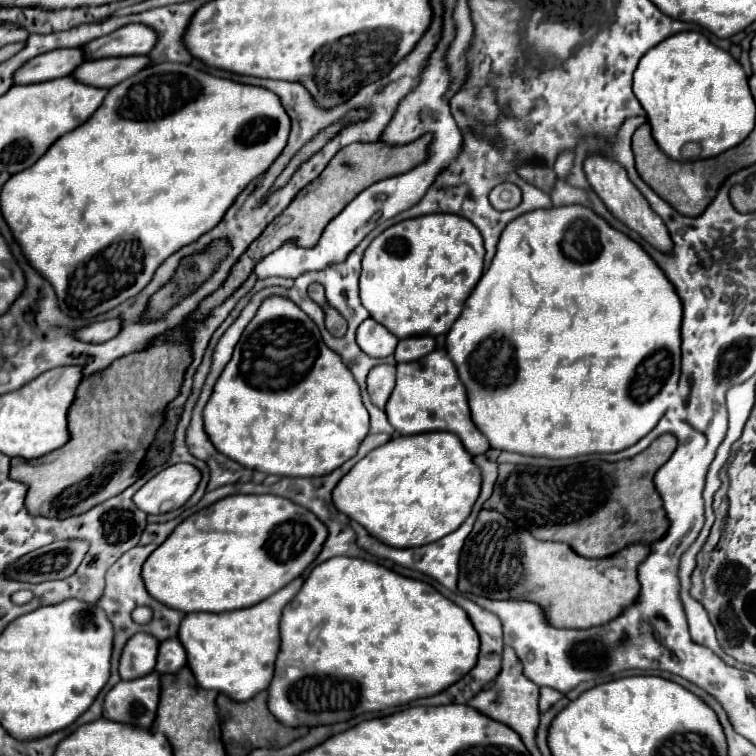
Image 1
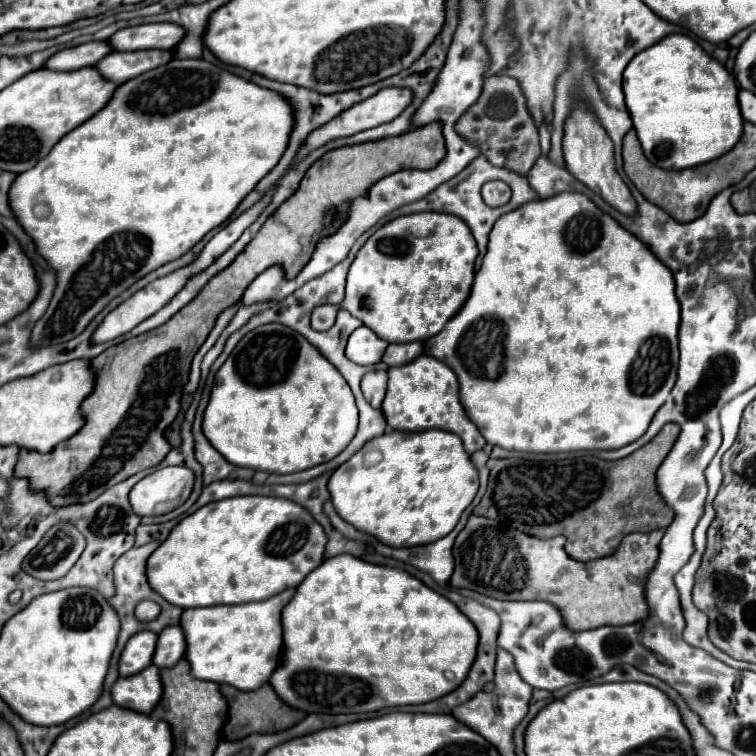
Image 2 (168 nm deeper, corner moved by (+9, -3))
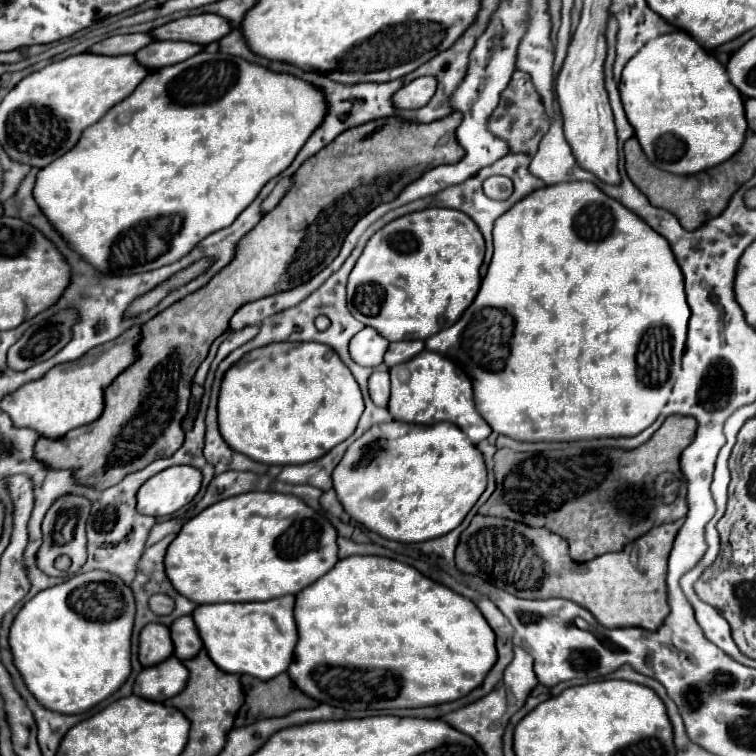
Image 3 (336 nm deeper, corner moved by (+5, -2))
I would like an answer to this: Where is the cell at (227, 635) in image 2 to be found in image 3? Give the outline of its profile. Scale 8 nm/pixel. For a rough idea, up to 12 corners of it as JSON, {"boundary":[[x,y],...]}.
{"boundary":[[295,596],[193,612],[221,670],[271,680],[299,640]]}

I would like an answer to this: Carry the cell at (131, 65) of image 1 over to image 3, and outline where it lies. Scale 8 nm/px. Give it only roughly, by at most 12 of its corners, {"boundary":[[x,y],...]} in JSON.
{"boundary":[[157,40],[137,60],[157,70],[179,64],[205,46]]}

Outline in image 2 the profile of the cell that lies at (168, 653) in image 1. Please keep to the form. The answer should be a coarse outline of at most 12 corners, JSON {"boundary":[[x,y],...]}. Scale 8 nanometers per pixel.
{"boundary":[[181,627],[163,629],[153,665],[173,667],[185,655]]}

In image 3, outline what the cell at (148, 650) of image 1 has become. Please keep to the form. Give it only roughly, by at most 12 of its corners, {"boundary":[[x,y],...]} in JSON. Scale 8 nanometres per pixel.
{"boundary":[[147,624],[139,636],[141,664],[155,666],[173,656],[171,632]]}

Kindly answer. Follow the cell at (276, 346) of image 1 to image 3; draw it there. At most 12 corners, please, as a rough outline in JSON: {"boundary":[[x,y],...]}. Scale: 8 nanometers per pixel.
{"boundary":[[323,344],[227,370],[219,430],[263,464],[305,464],[363,414]]}

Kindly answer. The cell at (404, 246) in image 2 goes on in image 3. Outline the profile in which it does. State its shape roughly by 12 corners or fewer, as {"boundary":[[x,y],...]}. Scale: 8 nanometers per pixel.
{"boundary":[[425,208],[369,238],[349,312],[389,342],[449,328],[483,234]]}

